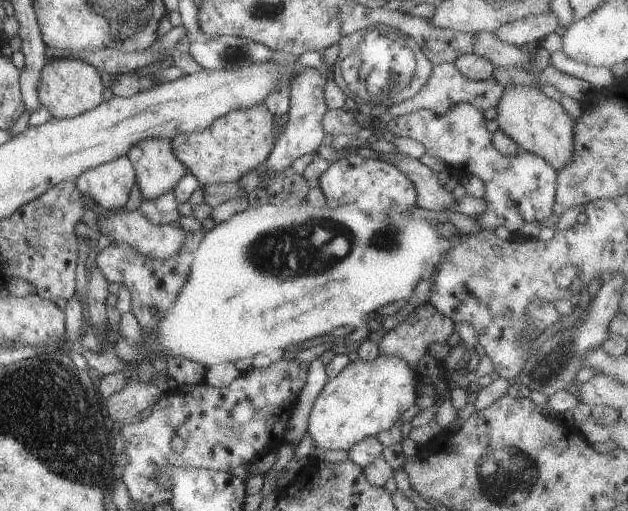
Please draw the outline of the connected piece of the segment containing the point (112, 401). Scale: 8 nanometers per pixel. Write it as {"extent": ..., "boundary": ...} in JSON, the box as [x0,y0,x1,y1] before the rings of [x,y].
{"extent":[107,381,163,423],"boundary":[[[137,381],[125,384],[117,393],[111,395],[107,401],[107,411],[115,419],[115,423],[130,423],[147,407],[153,407],[162,397],[163,392],[157,386]]]}

